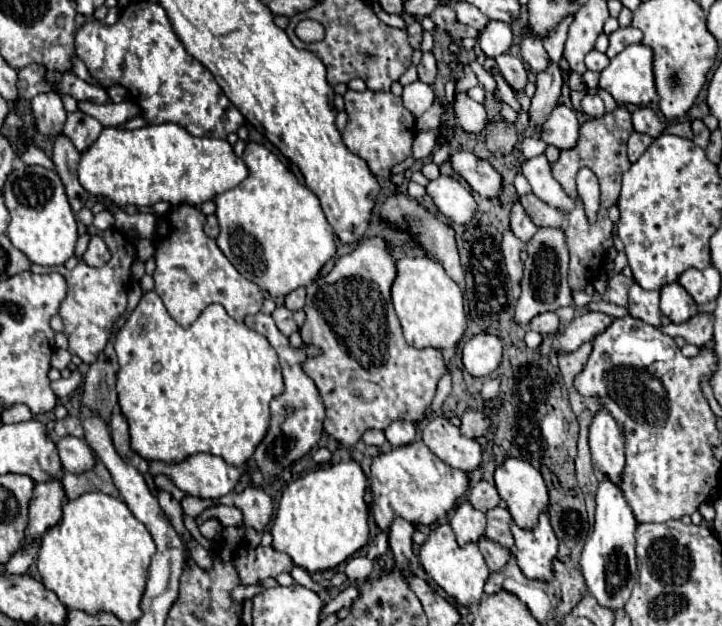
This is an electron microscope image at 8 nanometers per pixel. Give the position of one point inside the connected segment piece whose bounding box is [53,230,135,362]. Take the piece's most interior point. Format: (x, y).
(96, 297)

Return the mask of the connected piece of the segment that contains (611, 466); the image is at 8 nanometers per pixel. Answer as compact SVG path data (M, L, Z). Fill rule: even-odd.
M605 408L593 416L593 422L589 426L589 448L595 470L609 476L609 480L619 486L621 472L625 468L623 438L615 418Z

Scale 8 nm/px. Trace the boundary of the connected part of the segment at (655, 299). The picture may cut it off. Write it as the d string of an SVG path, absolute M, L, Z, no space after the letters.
M637 284L629 290L629 314L651 324L661 326L661 310L659 310L659 292L645 292L637 288Z

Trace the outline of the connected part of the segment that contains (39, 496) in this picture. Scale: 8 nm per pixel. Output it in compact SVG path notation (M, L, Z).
M57 478L37 484L33 500L29 502L29 522L25 528L25 546L33 540L41 540L43 534L61 520L61 506L65 502L65 492Z

